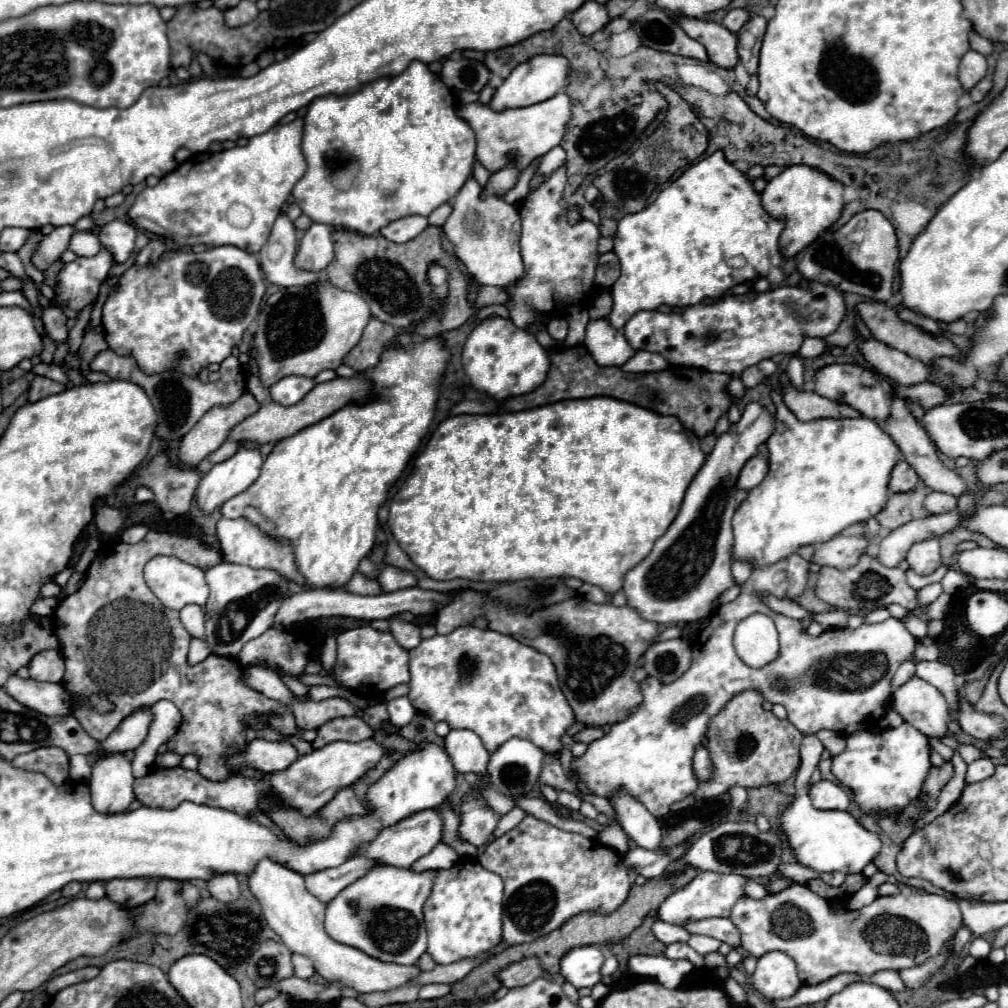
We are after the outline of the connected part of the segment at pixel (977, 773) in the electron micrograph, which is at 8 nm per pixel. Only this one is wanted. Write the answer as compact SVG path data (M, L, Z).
M979 758L973 764L967 766L967 776L965 776L965 784L973 784L973 782L981 782L985 778L989 778L991 774L995 774L995 764L991 762L991 758Z

